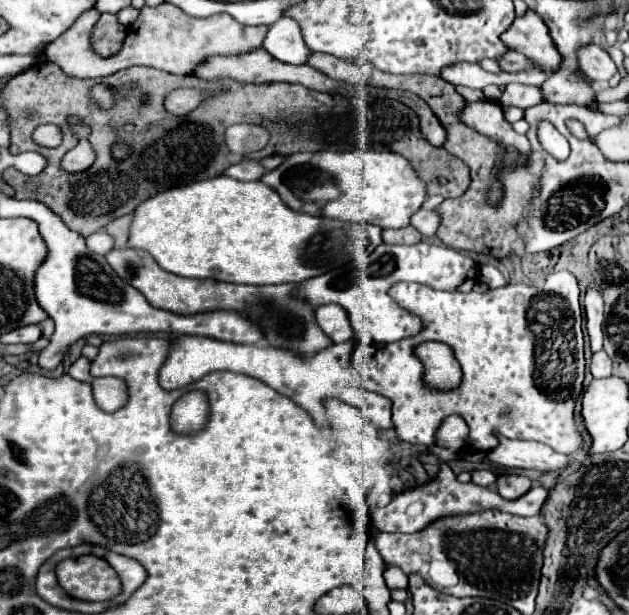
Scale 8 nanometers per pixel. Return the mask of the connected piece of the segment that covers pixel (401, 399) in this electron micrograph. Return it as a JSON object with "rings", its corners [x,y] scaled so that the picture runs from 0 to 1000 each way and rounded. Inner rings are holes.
{"rings":[[[906,447],[906,476],[893,473],[890,480],[868,480],[859,476],[846,463],[801,463],[792,470],[779,470],[773,476],[731,476],[731,473],[690,473],[668,460],[633,460],[620,470],[620,483],[634,498],[655,511],[663,512],[674,522],[674,535],[661,548],[649,548],[642,554],[617,558],[617,561],[598,561],[591,580],[585,587],[572,587],[579,593],[569,593],[572,600],[572,623],[576,629],[595,626],[598,639],[614,642],[623,659],[623,685],[626,701],[633,714],[655,720],[655,724],[687,724],[690,704],[706,678],[712,675],[731,675],[747,694],[744,717],[738,724],[741,733],[779,733],[792,720],[795,711],[808,714],[833,714],[833,717],[859,717],[884,730],[887,737],[909,737],[922,727],[925,711],[913,694],[909,668],[913,668],[913,649],[925,636],[928,620],[928,554],[922,538],[922,493],[919,493],[919,457],[913,447]],[[843,502],[881,502],[881,532],[878,525],[859,525],[859,519],[846,512]],[[668,554],[709,554],[734,597],[734,626],[715,639],[693,639],[677,636],[671,626],[671,590],[655,574],[655,564]],[[855,554],[865,561],[862,571],[874,571],[871,590],[855,590],[852,571]]]}

